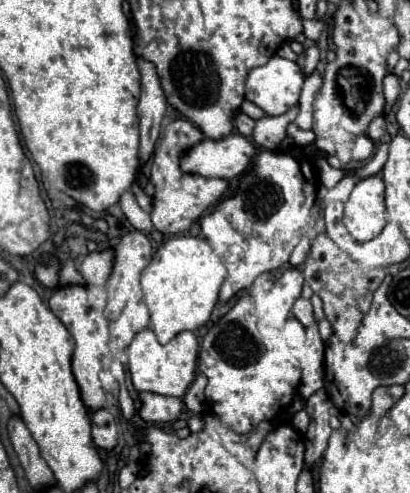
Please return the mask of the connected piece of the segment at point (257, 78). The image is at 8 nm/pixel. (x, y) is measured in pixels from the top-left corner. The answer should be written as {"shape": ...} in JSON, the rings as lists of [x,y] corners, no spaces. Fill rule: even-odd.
{"shape":[[[273,55],[267,65],[249,71],[245,99],[259,105],[267,115],[283,115],[297,105],[303,79],[305,75],[297,63]]]}

